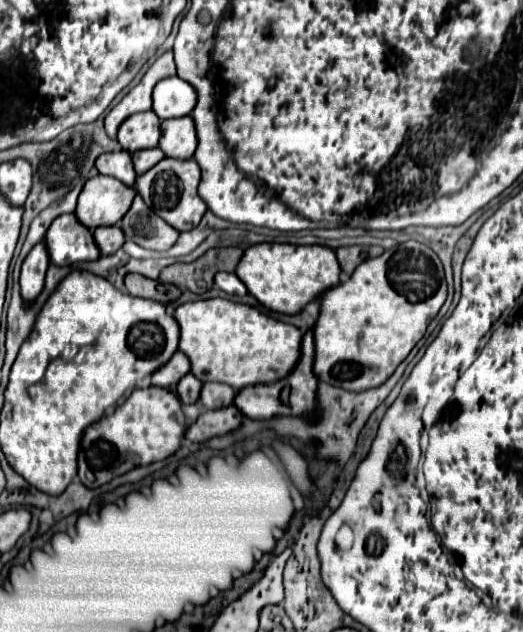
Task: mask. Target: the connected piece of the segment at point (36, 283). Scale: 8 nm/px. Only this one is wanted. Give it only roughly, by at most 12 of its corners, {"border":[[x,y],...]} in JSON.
{"border":[[38,243],[22,263],[20,293],[32,305],[44,287],[46,245]]}

